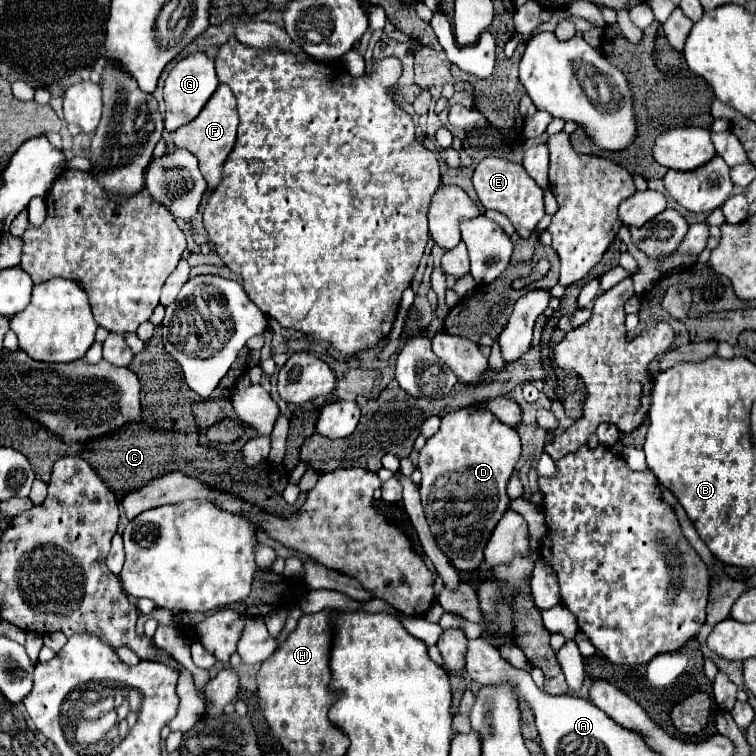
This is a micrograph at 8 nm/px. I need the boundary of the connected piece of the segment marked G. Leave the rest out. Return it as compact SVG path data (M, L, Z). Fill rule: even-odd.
M195 53L195 55L189 55L189 57L177 61L177 65L171 69L171 73L165 79L165 95L163 95L163 99L165 99L165 129L169 133L173 133L179 127L193 121L199 115L199 111L205 107L205 103L209 101L213 91L217 89L217 85L219 85L219 79L215 75L213 61L205 53Z

